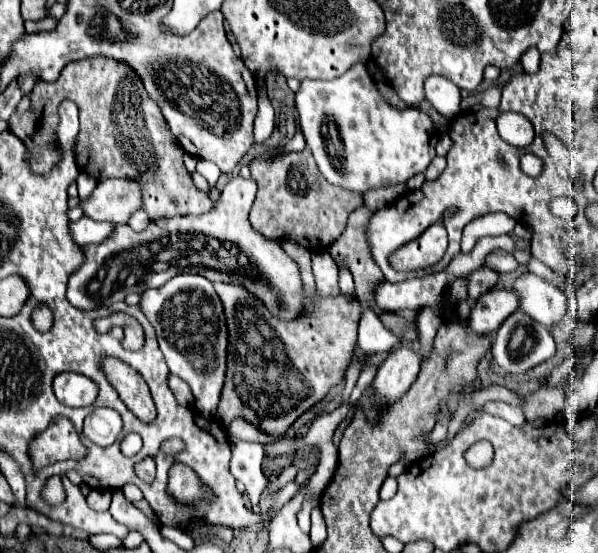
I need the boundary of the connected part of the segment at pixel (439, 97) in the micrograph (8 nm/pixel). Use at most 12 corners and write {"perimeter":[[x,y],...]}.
{"perimeter":[[427,77],[425,97],[455,117],[461,93],[445,77]]}

